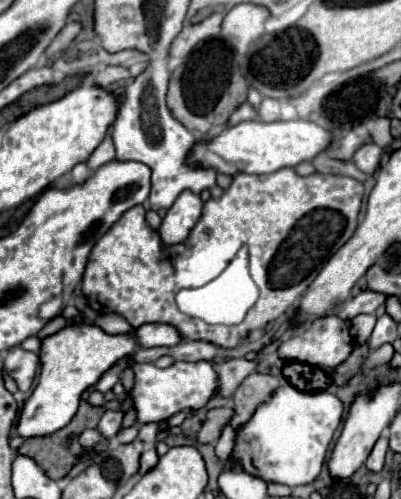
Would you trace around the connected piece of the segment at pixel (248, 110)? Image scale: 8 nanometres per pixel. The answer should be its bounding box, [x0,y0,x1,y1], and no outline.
[228,102,256,126]

